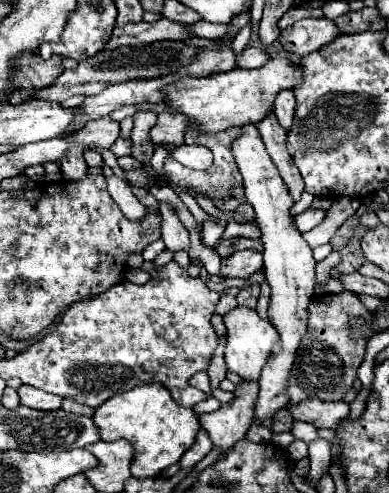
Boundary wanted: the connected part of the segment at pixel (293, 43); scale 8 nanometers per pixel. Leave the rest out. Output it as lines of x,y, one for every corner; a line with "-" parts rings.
303,19
297,21
293,27
281,31
279,41
285,51
297,55
309,55
321,45
331,43
339,35
337,25
329,19

